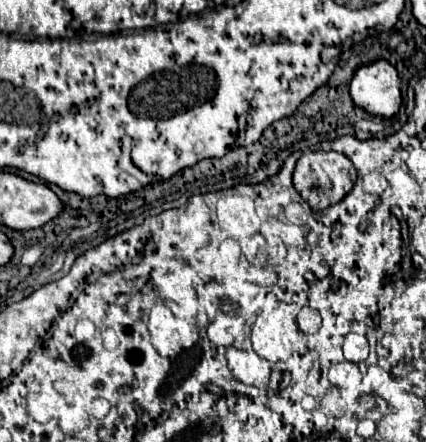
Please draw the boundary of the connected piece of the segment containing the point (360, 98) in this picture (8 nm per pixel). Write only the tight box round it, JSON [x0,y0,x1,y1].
[350,60,402,118]

